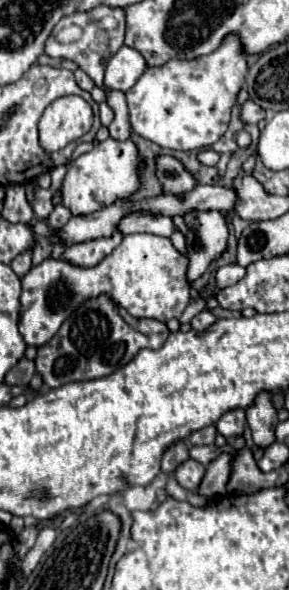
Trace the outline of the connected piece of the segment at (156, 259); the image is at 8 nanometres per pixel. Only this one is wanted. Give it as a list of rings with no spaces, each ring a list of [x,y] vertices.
[[[150,233],[124,235],[122,243],[94,267],[76,267],[68,261],[48,257],[40,265],[32,265],[22,277],[20,335],[26,345],[42,347],[42,343],[48,343],[56,335],[58,327],[74,309],[98,295],[108,295],[110,301],[124,307],[136,319],[178,319],[190,303],[186,269],[188,259],[172,245],[172,241]]]

